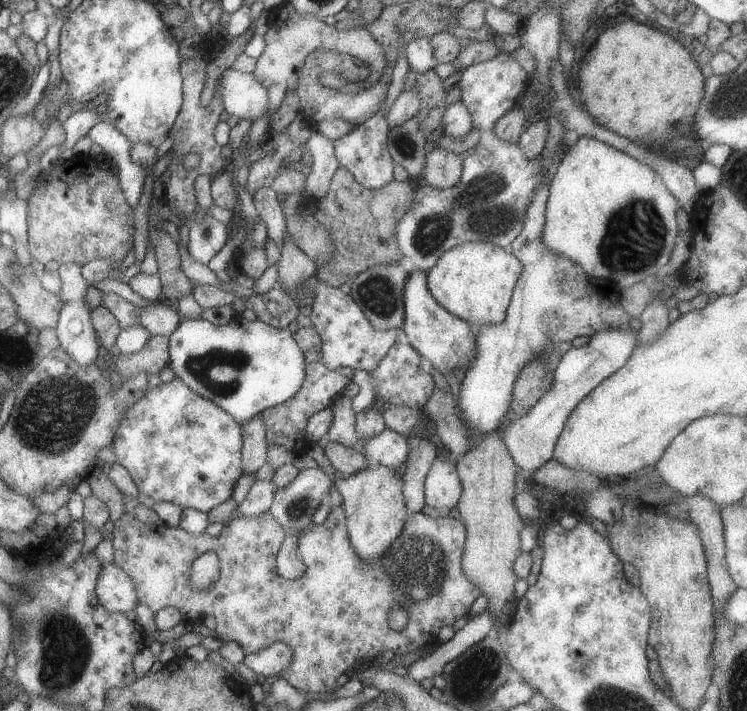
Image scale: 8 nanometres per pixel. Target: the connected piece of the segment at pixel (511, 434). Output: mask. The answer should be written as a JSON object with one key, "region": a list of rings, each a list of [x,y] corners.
{"region":[[[605,330],[591,335],[588,342],[579,348],[571,347],[561,355],[553,371],[553,382],[547,392],[537,400],[537,404],[525,416],[499,426],[495,431],[501,436],[509,456],[518,469],[533,472],[543,466],[553,456],[554,446],[563,430],[565,419],[581,398],[587,396],[597,384],[627,362],[637,344],[637,334],[633,330]]]}

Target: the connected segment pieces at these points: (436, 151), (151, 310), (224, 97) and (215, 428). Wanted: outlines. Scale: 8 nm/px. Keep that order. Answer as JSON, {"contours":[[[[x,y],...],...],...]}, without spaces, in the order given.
{"contours":[[[[435,147],[425,156],[423,180],[427,185],[446,189],[457,184],[462,174],[462,156]]],[[[157,301],[152,302],[148,307],[141,307],[141,310],[137,310],[137,322],[145,327],[150,335],[168,337],[179,328],[181,321],[176,310]]],[[[226,68],[215,84],[219,90],[223,110],[229,115],[250,120],[257,120],[267,114],[267,90],[255,80],[251,73],[243,73]]],[[[177,376],[170,382],[149,388],[139,400],[135,400],[133,406],[123,412],[112,440],[110,447],[115,460],[129,472],[138,492],[154,502],[169,502],[208,513],[214,506],[231,499],[235,482],[242,475],[241,425],[217,404],[187,388]]]]}

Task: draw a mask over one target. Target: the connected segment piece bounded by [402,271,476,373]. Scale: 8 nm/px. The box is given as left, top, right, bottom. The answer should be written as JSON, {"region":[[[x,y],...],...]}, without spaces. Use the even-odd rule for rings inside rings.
{"region":[[[427,271],[411,272],[403,284],[404,321],[403,332],[409,346],[423,358],[427,359],[432,368],[440,373],[456,367],[468,369],[471,360],[475,357],[476,339],[469,330],[470,324],[447,312],[432,296],[426,284]]]}

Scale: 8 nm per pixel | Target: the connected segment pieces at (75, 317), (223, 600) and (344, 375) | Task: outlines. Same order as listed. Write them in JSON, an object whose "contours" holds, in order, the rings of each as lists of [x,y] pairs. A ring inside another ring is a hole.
{"contours":[[[[75,262],[60,264],[56,270],[61,281],[61,288],[58,292],[61,310],[59,310],[57,326],[54,329],[58,342],[67,352],[67,356],[79,366],[89,366],[89,364],[95,364],[101,347],[93,330],[90,312],[85,301],[85,292],[90,284],[81,276],[80,270],[81,266],[77,266]]],[[[340,504],[330,508],[330,511],[321,524],[311,522],[308,527],[305,526],[305,528],[299,532],[299,536],[297,536],[297,552],[299,552],[297,558],[303,562],[305,568],[301,573],[301,576],[291,580],[283,580],[283,578],[279,578],[279,574],[277,574],[275,570],[275,556],[277,556],[277,551],[281,546],[283,532],[281,526],[275,522],[275,518],[271,516],[269,510],[261,512],[261,514],[258,514],[257,516],[234,515],[233,518],[222,528],[218,536],[210,536],[206,532],[198,534],[197,536],[191,536],[178,526],[171,528],[160,525],[146,525],[139,522],[136,518],[123,513],[114,522],[112,530],[111,542],[113,549],[113,563],[131,578],[131,582],[133,582],[133,586],[135,586],[137,600],[139,600],[139,603],[145,604],[147,608],[150,608],[151,612],[156,613],[158,610],[165,607],[178,608],[182,612],[182,620],[192,622],[193,624],[202,622],[205,617],[212,616],[216,621],[213,630],[215,638],[220,639],[223,643],[235,642],[235,644],[241,646],[245,654],[259,652],[259,650],[267,648],[267,646],[273,644],[273,642],[289,644],[289,648],[291,648],[291,664],[289,664],[285,670],[281,670],[275,678],[283,678],[283,680],[288,682],[293,688],[303,692],[333,692],[336,690],[336,678],[341,674],[347,675],[353,671],[354,663],[358,659],[363,660],[365,665],[368,665],[373,662],[377,654],[383,652],[383,650],[391,650],[395,656],[398,656],[409,652],[413,653],[414,650],[427,645],[429,642],[437,642],[438,630],[443,626],[451,626],[455,620],[458,620],[462,616],[470,616],[470,606],[480,595],[479,588],[473,586],[473,584],[465,578],[465,574],[463,574],[463,571],[461,570],[460,557],[462,556],[462,550],[466,539],[466,530],[461,520],[448,518],[444,515],[441,515],[438,519],[431,518],[423,514],[421,511],[415,512],[415,514],[409,513],[405,519],[405,524],[403,525],[401,532],[399,532],[399,536],[394,538],[393,542],[391,542],[391,546],[383,552],[383,556],[381,556],[379,560],[371,562],[371,564],[363,562],[363,560],[355,554],[355,550],[351,548],[351,544],[349,544],[349,540],[347,540],[346,520],[345,510]],[[209,551],[215,552],[217,555],[219,562],[219,578],[213,582],[213,586],[211,586],[209,590],[193,590],[193,588],[189,588],[189,568],[191,568],[191,562],[193,562],[193,560],[195,560],[200,554]],[[391,606],[404,608],[405,612],[407,612],[409,622],[407,622],[405,628],[401,628],[401,630],[391,630],[391,628],[387,626],[387,610],[389,610]]],[[[312,325],[297,328],[292,337],[303,351],[305,360],[305,378],[303,379],[303,384],[301,384],[301,388],[291,398],[288,398],[283,403],[267,407],[263,412],[259,413],[259,416],[261,416],[263,424],[265,424],[267,441],[277,444],[277,446],[283,446],[283,448],[295,454],[300,454],[303,452],[306,453],[313,444],[309,440],[305,440],[305,436],[303,436],[303,428],[305,428],[308,418],[314,412],[319,412],[325,407],[329,407],[332,400],[339,396],[339,394],[342,394],[345,386],[352,381],[355,371],[349,367],[329,370],[323,364],[320,348],[321,341]]]]}

